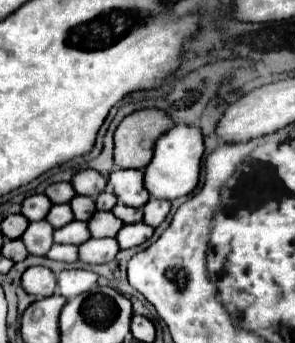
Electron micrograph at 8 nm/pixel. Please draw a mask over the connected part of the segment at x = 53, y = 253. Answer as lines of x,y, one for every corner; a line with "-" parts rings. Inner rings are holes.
53,245
47,253
49,259
53,261
67,261
67,263
73,263
77,261
77,247
75,245

